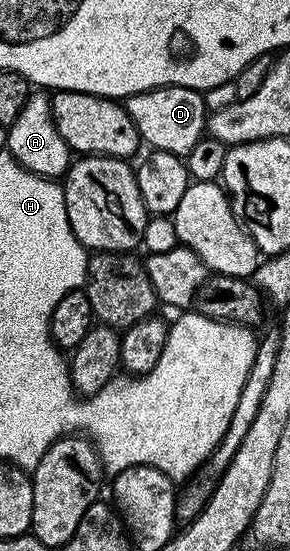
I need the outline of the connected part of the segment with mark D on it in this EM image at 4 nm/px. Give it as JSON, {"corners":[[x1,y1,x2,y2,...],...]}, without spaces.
{"corners":[[165,85,159,89,149,89,143,93,133,93,125,98,126,116,136,123,136,131,143,142,150,144,151,150,168,151,172,155,185,158,192,147,206,133,208,108,201,92,197,89]]}

